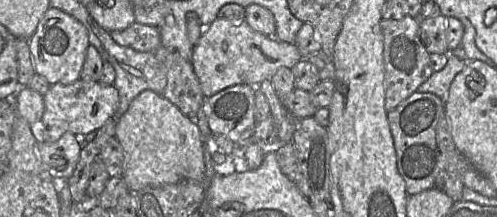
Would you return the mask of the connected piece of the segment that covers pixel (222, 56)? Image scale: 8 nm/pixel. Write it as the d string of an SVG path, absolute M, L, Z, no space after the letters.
M216 18L205 26L197 43L193 47L192 65L200 83L205 99L237 84L257 86L270 79L280 67L292 68L302 59L297 46L267 37L252 29L246 20L231 21Z

